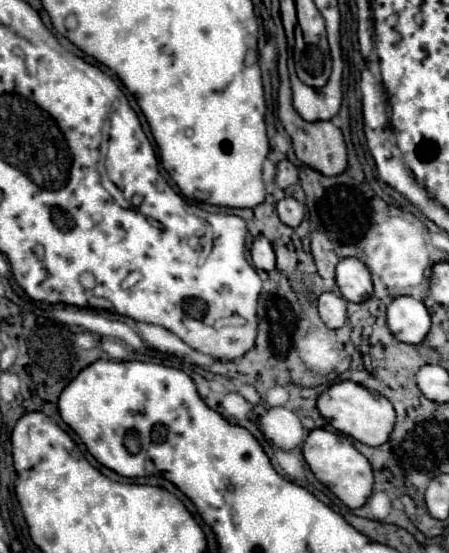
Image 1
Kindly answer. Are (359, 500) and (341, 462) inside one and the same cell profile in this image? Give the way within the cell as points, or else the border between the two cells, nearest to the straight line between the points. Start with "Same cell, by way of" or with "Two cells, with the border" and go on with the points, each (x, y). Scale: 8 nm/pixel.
Same cell, by way of (348, 481)

